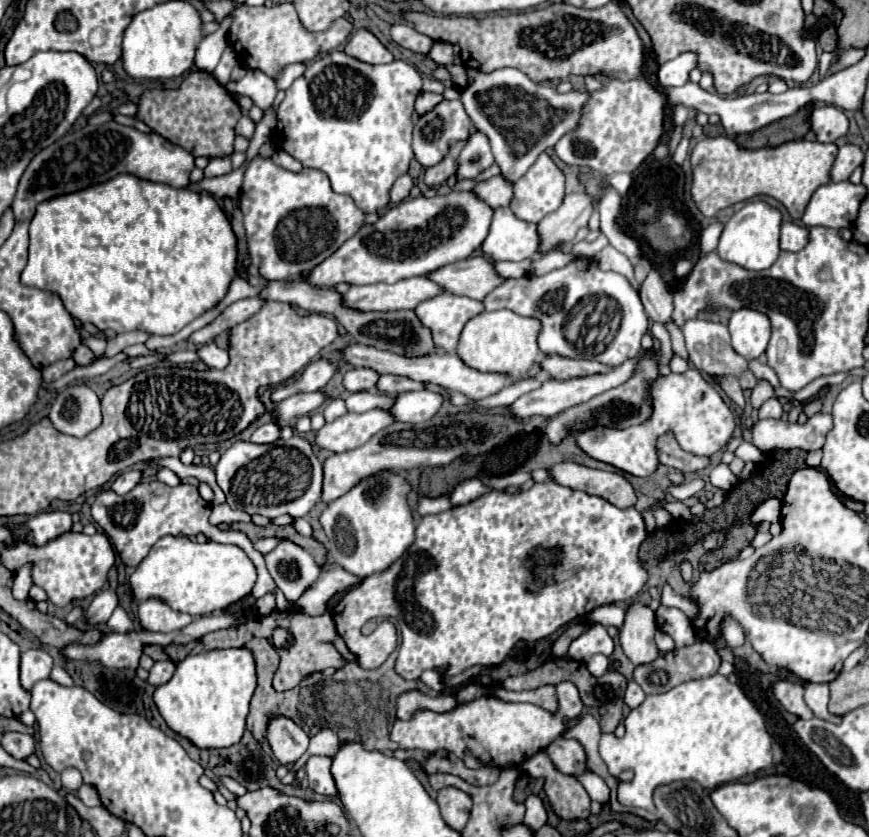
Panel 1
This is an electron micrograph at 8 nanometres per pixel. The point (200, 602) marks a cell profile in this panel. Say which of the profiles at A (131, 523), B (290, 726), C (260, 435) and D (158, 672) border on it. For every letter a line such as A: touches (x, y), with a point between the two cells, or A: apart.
A: touches (246, 554)
B: apart
C: apart
D: apart

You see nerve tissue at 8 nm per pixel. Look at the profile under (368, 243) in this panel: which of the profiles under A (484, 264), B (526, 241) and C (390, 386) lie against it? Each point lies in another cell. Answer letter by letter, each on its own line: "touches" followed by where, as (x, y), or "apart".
A: touches (450, 263)
B: touches (488, 231)
C: apart

